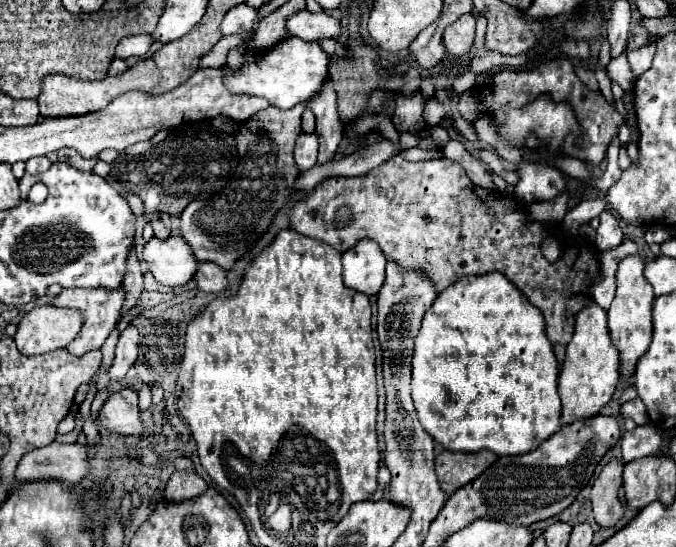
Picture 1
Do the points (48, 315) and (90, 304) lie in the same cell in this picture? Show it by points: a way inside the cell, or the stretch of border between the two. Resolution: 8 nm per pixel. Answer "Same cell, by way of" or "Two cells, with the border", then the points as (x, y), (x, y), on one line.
Two cells, with the border (50, 304), (61, 308), (72, 308), (75, 310), (80, 310), (84, 314), (84, 326), (81, 328), (80, 334), (77, 334), (77, 337), (65, 349)

